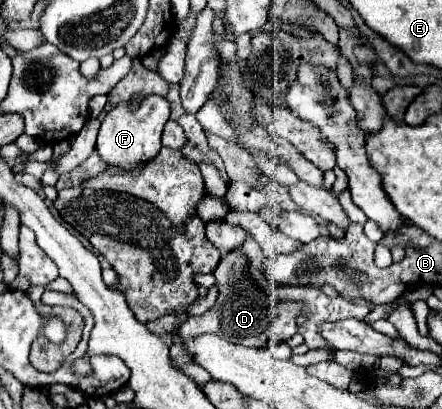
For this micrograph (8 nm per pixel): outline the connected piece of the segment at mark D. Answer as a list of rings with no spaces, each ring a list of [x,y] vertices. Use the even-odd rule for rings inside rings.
[[[241,248],[229,250],[225,256],[221,256],[221,260],[213,272],[215,280],[217,280],[215,288],[219,290],[219,296],[217,296],[211,310],[207,310],[201,316],[189,316],[183,321],[180,321],[178,316],[174,314],[163,316],[148,322],[147,327],[153,334],[159,336],[169,348],[172,343],[165,334],[175,328],[181,330],[181,334],[185,334],[185,338],[193,336],[193,334],[211,332],[211,334],[217,334],[217,336],[221,336],[233,344],[241,344],[241,346],[257,346],[257,348],[269,346],[269,348],[273,348],[279,342],[287,342],[297,332],[295,318],[307,310],[305,302],[303,300],[283,300],[283,318],[281,318],[277,298],[269,296],[269,292],[265,292],[265,288],[255,286],[255,280],[251,280],[249,268],[251,268],[249,258]]]

